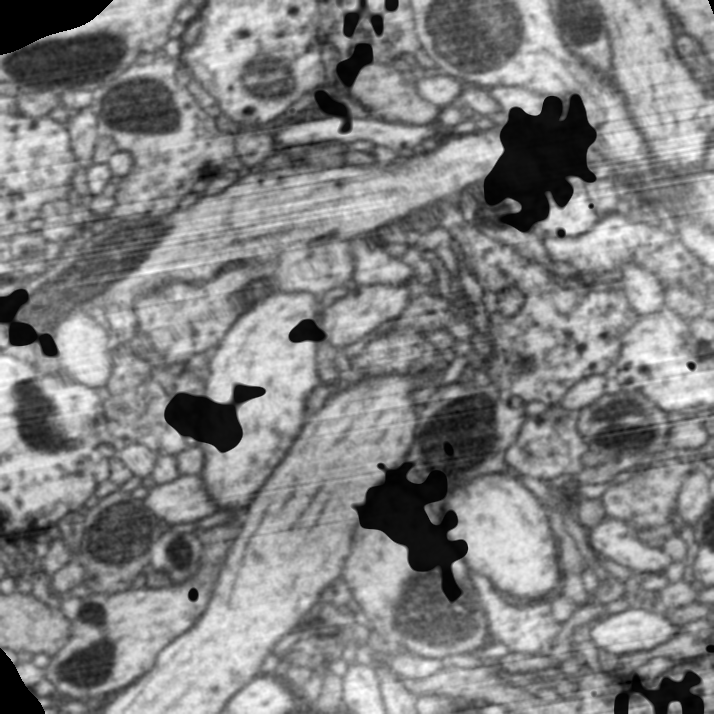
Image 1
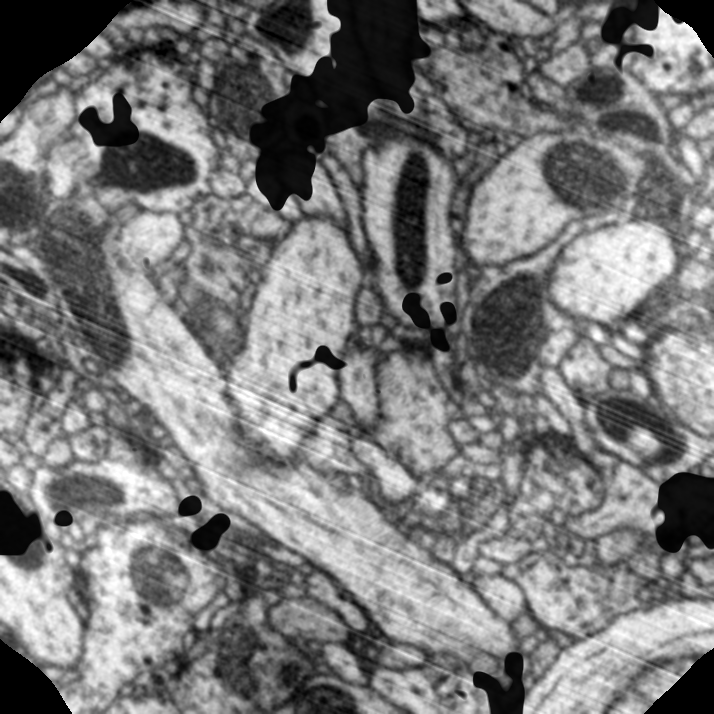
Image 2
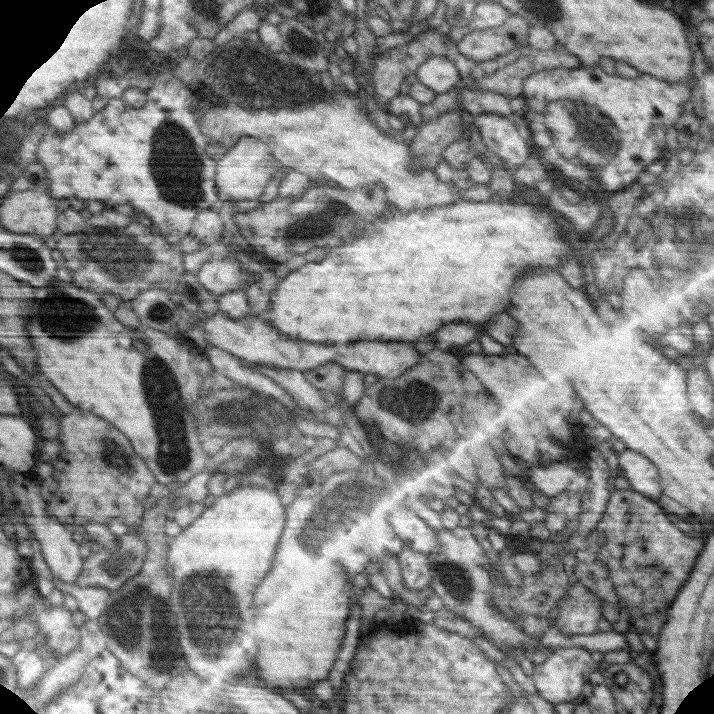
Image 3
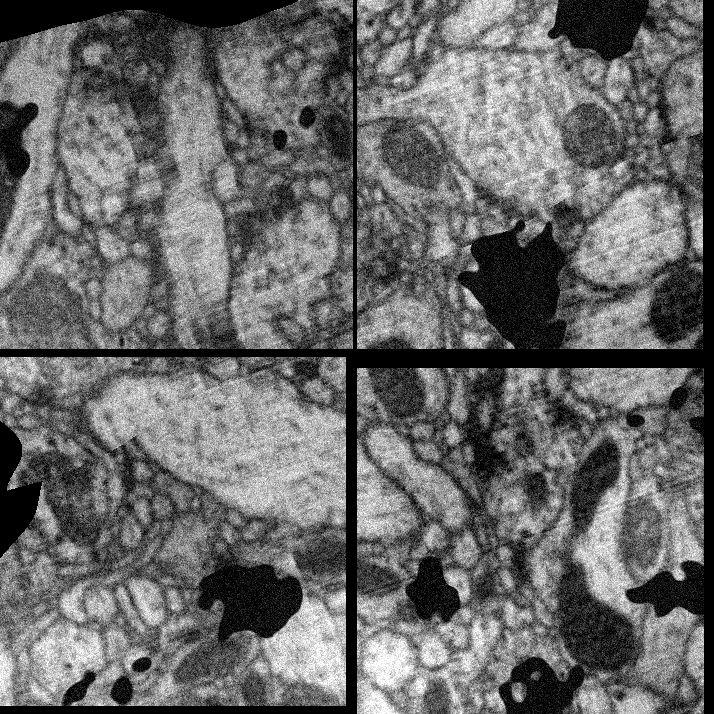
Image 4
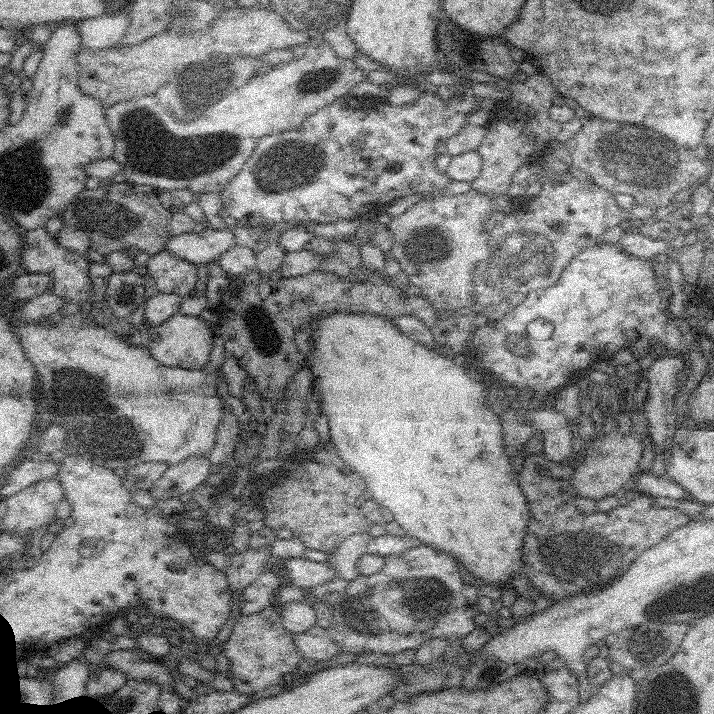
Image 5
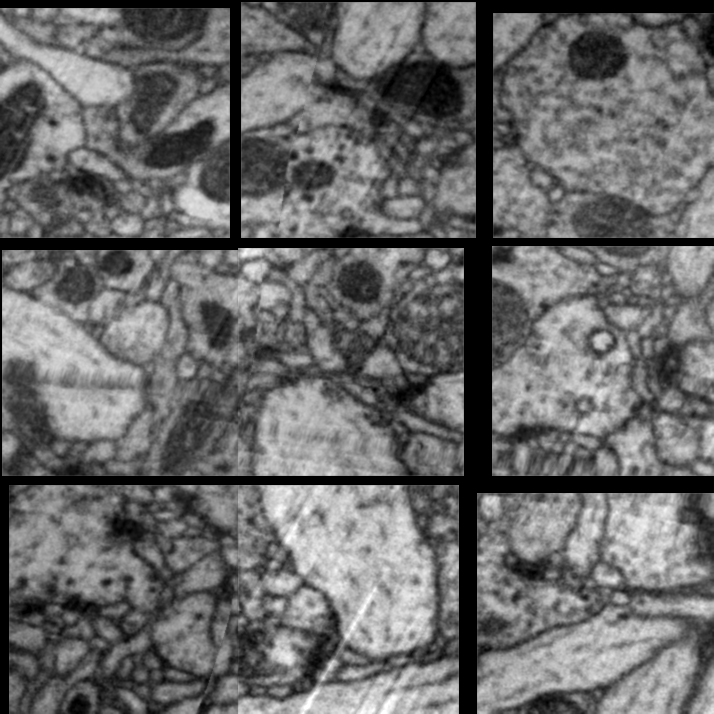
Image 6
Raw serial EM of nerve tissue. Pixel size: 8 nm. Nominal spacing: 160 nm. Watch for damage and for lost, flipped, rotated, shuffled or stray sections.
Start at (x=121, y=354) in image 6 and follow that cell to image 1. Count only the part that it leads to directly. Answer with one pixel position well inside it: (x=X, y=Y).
(x=80, y=346)

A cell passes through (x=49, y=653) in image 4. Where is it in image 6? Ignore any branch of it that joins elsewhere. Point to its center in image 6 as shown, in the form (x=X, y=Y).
(x=181, y=636)

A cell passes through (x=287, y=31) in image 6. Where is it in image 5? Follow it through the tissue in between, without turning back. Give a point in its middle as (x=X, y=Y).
(x=110, y=76)

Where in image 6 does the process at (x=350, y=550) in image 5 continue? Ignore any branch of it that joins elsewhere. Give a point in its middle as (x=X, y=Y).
(x=249, y=596)

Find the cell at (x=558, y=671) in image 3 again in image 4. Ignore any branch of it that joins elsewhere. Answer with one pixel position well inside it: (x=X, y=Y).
(x=393, y=57)

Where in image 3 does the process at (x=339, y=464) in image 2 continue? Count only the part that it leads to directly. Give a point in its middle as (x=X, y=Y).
(x=452, y=335)

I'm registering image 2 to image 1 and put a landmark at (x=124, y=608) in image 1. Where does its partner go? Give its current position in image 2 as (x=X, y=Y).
(x=289, y=39)

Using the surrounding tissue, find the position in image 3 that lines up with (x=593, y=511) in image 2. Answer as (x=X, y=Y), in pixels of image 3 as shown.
(x=560, y=571)

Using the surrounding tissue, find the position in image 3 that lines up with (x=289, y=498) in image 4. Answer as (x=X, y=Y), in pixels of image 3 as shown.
(x=402, y=241)

